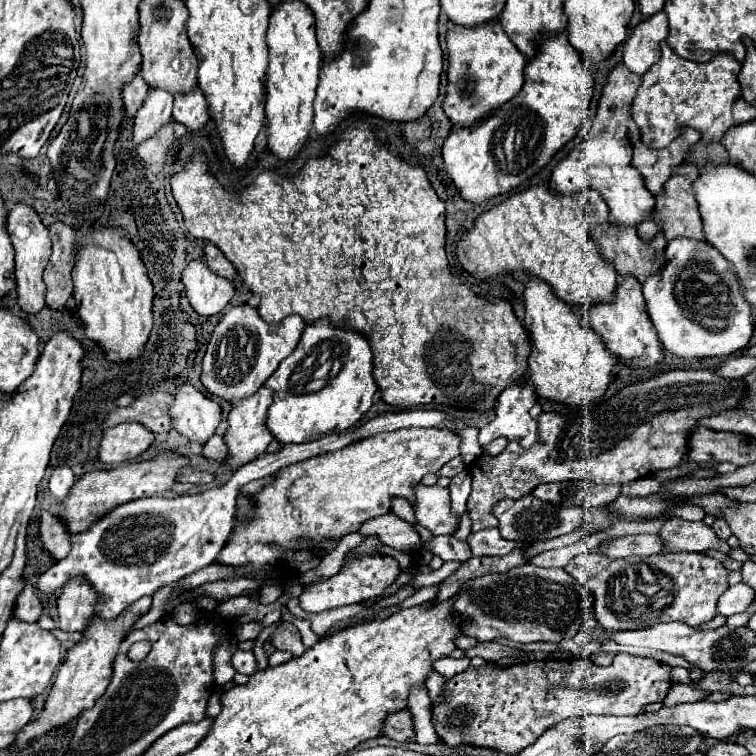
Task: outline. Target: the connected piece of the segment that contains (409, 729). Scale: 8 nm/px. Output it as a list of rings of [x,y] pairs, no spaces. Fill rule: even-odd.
[[[409,710],[393,712],[389,718],[385,718],[385,726],[381,730],[383,730],[383,736],[397,740],[397,742],[405,742],[407,738],[411,738],[413,736],[413,718],[411,718]]]

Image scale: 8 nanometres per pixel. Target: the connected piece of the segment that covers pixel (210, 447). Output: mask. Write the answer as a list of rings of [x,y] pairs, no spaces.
[[[211,436],[211,438],[205,442],[201,456],[207,458],[207,460],[211,460],[211,462],[221,462],[221,460],[225,460],[225,456],[227,456],[227,446],[225,446],[223,438],[221,438],[221,436]]]

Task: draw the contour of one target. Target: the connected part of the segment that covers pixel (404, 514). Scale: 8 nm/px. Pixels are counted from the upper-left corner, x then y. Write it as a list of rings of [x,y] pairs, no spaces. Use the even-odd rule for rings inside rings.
[[[393,498],[393,514],[399,516],[401,520],[409,520],[411,524],[417,524],[417,518],[415,518],[415,512],[413,512],[411,504],[403,498]]]

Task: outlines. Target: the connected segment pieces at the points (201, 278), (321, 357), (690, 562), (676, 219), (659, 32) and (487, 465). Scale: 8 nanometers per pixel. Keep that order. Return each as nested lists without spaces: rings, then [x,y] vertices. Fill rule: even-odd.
[[[193,260],[183,270],[183,284],[189,304],[199,316],[205,318],[219,314],[235,294],[233,284],[213,274],[201,260]]]
[[[327,320],[309,324],[295,352],[281,362],[265,386],[273,390],[273,404],[267,410],[265,424],[281,446],[345,432],[371,408],[377,392],[369,342],[359,332],[335,328]]]
[[[597,552],[581,554],[565,566],[575,580],[585,584],[595,596],[595,616],[607,632],[641,630],[657,622],[677,620],[691,626],[701,626],[715,618],[717,600],[729,588],[729,572],[719,560],[697,552],[657,554],[649,558],[611,560]]]
[[[681,164],[675,168],[673,176],[669,178],[669,182],[665,184],[663,194],[655,196],[657,204],[655,204],[655,214],[649,222],[643,222],[637,226],[637,234],[645,240],[651,242],[651,238],[655,238],[655,234],[663,232],[667,240],[675,240],[675,238],[693,238],[693,240],[705,240],[703,236],[703,222],[701,222],[701,214],[697,208],[697,200],[693,196],[693,182],[699,176],[699,170],[695,164]]]
[[[663,12],[643,20],[623,44],[625,66],[637,76],[643,76],[661,58],[661,40],[667,40],[667,36],[669,26]]]
[[[671,370],[651,380],[631,384],[609,400],[589,404],[589,408],[575,408],[565,416],[553,412],[539,414],[539,442],[533,448],[525,450],[513,440],[499,456],[481,456],[469,464],[467,470],[473,476],[473,490],[467,500],[467,508],[473,520],[473,532],[497,526],[497,518],[491,514],[491,508],[501,500],[501,486],[503,498],[521,498],[531,494],[533,488],[543,482],[589,480],[593,484],[627,484],[637,478],[645,478],[655,470],[679,466],[687,458],[689,434],[697,428],[697,422],[723,410],[739,408],[745,392],[747,384],[741,378],[723,378],[713,370]]]

